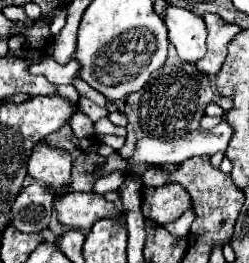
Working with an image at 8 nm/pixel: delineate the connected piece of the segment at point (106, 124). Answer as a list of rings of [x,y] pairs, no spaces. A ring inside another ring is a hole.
[[[101,118],[99,122],[95,122],[95,134],[117,134],[126,137],[127,130],[125,127],[113,126],[107,118]]]

